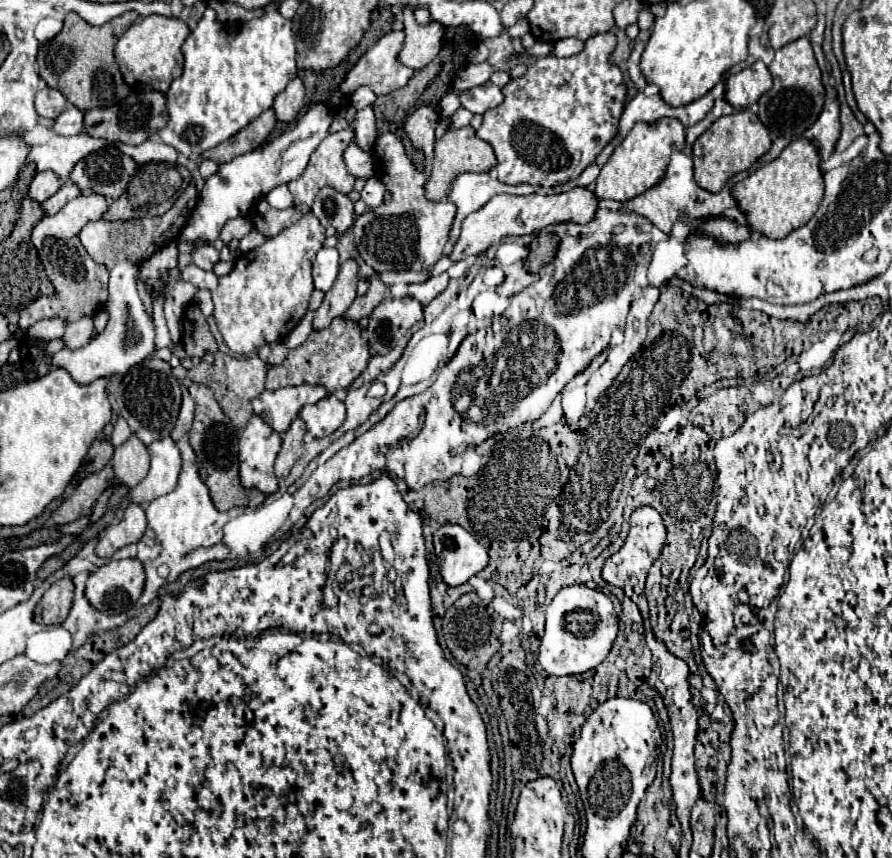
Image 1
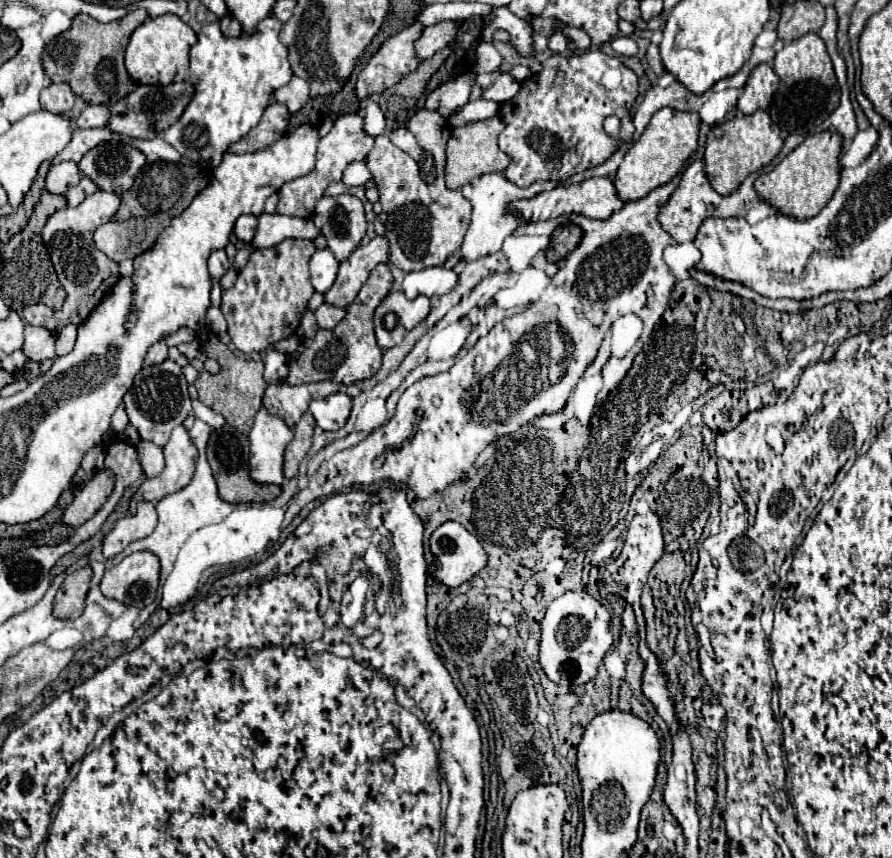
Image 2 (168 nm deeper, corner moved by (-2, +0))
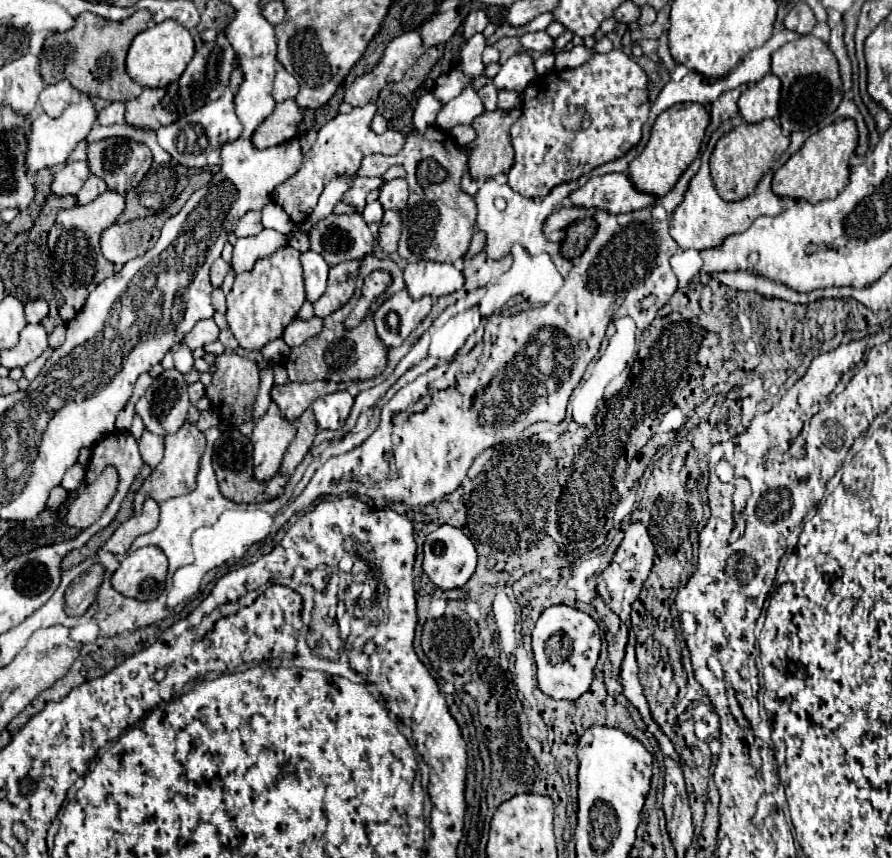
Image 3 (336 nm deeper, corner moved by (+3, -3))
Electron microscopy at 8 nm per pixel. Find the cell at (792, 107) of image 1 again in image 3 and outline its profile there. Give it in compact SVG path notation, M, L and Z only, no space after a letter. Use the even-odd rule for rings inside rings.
M806 34L794 42L784 44L772 54L772 74L782 80L780 90L780 126L784 134L796 130L814 130L826 116L830 116L842 100L842 80L838 74L836 56L830 52L826 42ZM838 94L838 104L836 104Z

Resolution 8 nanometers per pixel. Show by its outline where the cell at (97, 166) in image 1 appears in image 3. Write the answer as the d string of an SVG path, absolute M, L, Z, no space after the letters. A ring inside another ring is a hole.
M106 138L88 146L90 172L118 194L134 188L150 170L150 164L150 150L126 138Z

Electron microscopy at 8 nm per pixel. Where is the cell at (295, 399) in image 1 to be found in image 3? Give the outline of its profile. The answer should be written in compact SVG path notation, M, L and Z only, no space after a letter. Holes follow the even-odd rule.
M316 380L316 382L288 382L282 386L272 386L270 398L278 404L280 414L288 420L294 422L300 418L300 414L316 400L322 396L328 396L338 390L338 384L328 382L328 380Z

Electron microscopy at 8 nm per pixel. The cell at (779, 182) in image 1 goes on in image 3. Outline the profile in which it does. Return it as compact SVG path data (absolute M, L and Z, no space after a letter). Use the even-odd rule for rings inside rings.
M836 120L834 124L812 134L804 146L790 156L790 160L774 172L772 192L780 198L804 200L808 204L818 204L822 200L832 200L848 184L848 160L854 154L858 142L858 130L854 120Z

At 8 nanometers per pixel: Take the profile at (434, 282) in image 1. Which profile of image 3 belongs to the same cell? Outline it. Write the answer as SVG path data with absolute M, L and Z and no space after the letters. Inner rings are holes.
M416 262L404 270L404 282L410 298L418 300L430 296L432 300L456 292L464 286L464 276L452 264L440 262Z

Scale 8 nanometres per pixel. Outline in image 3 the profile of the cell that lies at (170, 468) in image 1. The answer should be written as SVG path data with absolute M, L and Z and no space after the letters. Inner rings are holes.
M184 424L178 432L168 434L166 436L166 452L164 452L162 462L152 470L152 474L142 484L142 490L148 494L148 498L152 498L156 502L164 502L168 498L176 498L176 496L184 496L184 494L192 492L196 486L198 462L202 458L204 446L206 446L204 434L192 424Z

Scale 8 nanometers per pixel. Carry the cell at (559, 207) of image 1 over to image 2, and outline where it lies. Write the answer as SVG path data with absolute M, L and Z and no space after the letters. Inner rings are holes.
M591 177L591 179L575 183L571 187L557 185L549 193L541 193L541 195L535 195L533 199L523 199L523 201L513 203L515 211L525 221L547 221L547 219L555 219L555 217L565 215L565 213L581 213L581 215L591 217L591 219L609 219L623 205L625 205L625 201L621 201L621 197L617 195L617 189L613 187L611 177Z

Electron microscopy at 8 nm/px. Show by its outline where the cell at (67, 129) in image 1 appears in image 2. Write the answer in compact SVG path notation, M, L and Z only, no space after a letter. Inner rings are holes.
M89 105L79 117L77 127L107 127L109 125L109 105Z

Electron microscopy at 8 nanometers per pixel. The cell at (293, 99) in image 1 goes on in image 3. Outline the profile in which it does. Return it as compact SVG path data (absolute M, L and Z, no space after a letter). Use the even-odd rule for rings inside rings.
M280 64L276 66L276 80L274 80L274 100L282 102L288 98L296 98L298 82L292 74L288 74Z

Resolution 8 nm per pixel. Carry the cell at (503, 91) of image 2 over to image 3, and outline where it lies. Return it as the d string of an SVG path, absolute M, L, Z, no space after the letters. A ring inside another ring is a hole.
M520 52L508 58L506 64L502 64L500 72L494 76L494 86L496 90L510 90L510 92L522 92L528 82L536 80L534 72L534 60Z

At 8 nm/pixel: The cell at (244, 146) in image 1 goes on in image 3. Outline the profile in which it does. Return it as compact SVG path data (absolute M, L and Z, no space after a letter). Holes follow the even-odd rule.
M284 100L276 104L274 112L254 130L252 146L258 150L282 144L296 136L296 126L300 124L302 114L296 100Z

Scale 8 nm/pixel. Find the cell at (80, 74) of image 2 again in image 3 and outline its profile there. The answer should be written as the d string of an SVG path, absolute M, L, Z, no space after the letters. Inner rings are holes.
M138 10L130 18L120 22L108 22L100 16L94 16L92 12L84 12L76 18L74 28L62 34L54 34L44 44L42 56L40 56L40 70L42 78L48 84L56 84L60 80L68 80L72 88L76 88L82 94L98 96L110 102L126 102L136 98L142 88L132 82L132 78L126 74L124 60L130 42L134 36L148 28L148 22L152 20L152 14L148 10Z

